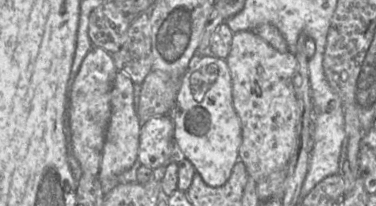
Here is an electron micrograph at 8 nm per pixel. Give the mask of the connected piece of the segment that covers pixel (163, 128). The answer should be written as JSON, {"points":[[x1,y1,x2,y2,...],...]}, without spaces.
{"points":[[170,114,155,116,142,123,138,160,154,170,167,167,174,161,177,148,174,141,174,122]]}

